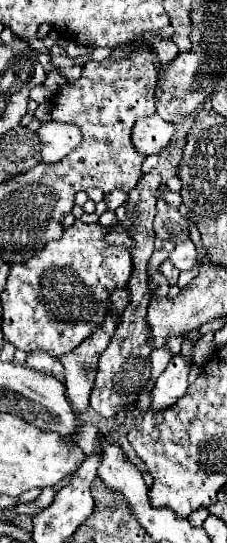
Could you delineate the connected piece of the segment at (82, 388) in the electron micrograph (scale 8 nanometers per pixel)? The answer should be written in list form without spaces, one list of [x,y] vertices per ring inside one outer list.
[[[107,315],[103,325],[89,339],[85,339],[77,349],[73,349],[71,353],[59,359],[65,367],[67,397],[77,413],[85,413],[89,409],[89,393],[93,389],[97,361],[103,349],[109,345],[111,337],[115,335],[117,325],[119,325],[119,319]]]

